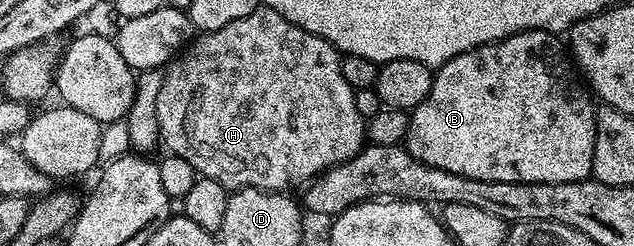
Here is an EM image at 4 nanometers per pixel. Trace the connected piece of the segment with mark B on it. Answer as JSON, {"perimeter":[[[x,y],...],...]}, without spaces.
{"perimeter":[[[525,30],[519,34],[502,38],[499,42],[489,42],[486,46],[477,46],[474,50],[457,54],[455,58],[448,60],[443,66],[437,67],[434,83],[428,92],[428,96],[410,114],[410,127],[406,133],[404,148],[413,158],[423,162],[425,166],[444,168],[444,172],[456,172],[460,176],[468,176],[485,182],[491,182],[492,180],[508,180],[509,182],[585,182],[592,175],[595,113],[595,99],[592,97],[591,91],[584,85],[563,39],[559,35],[549,34],[547,30]]]}

